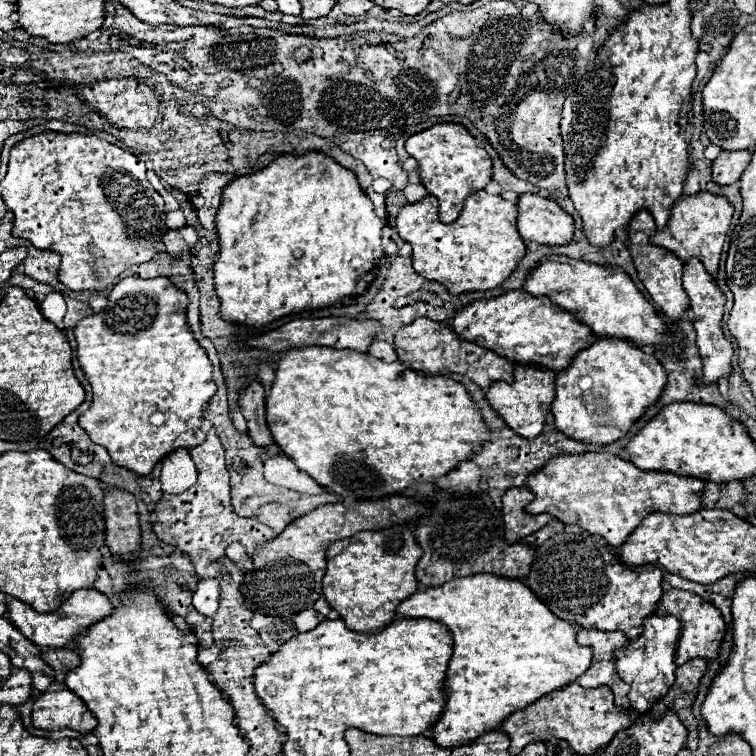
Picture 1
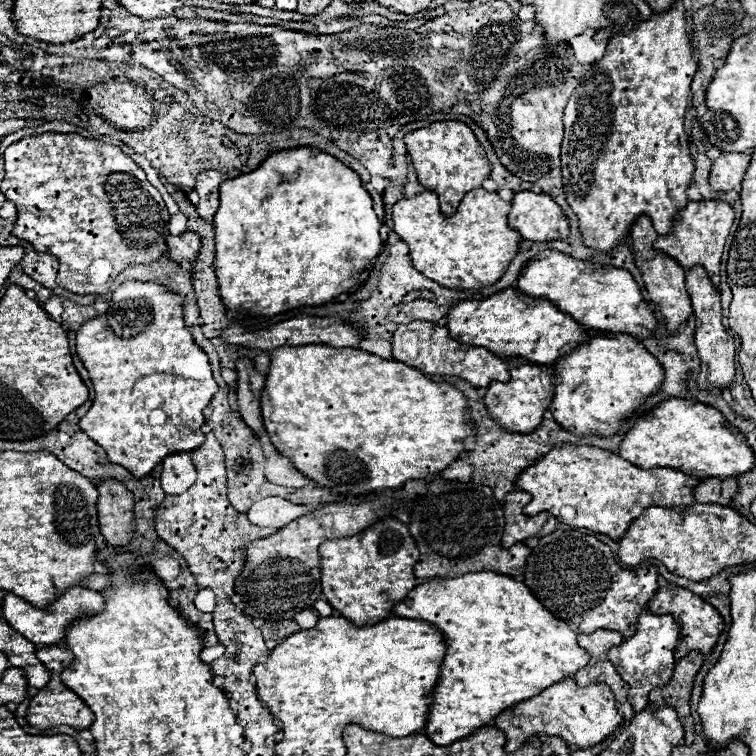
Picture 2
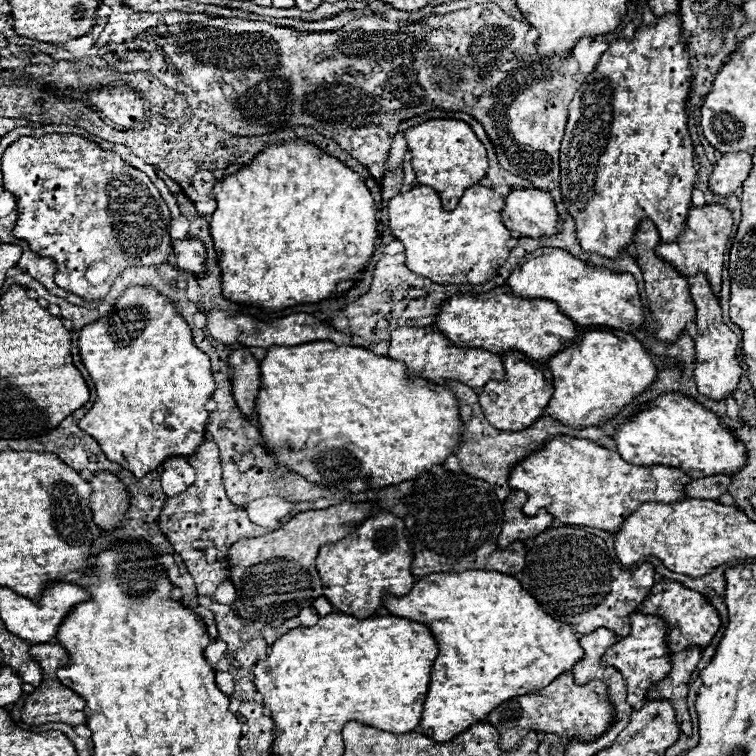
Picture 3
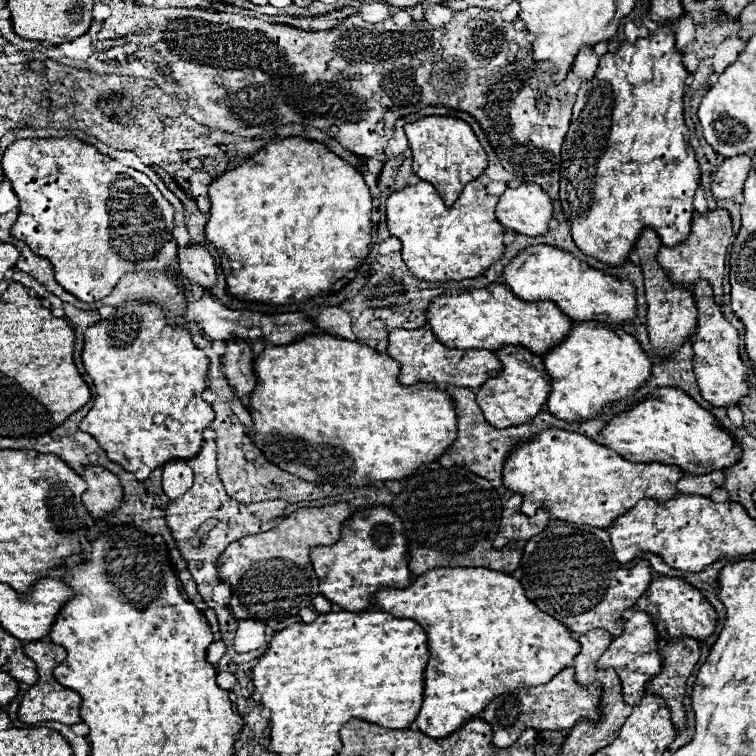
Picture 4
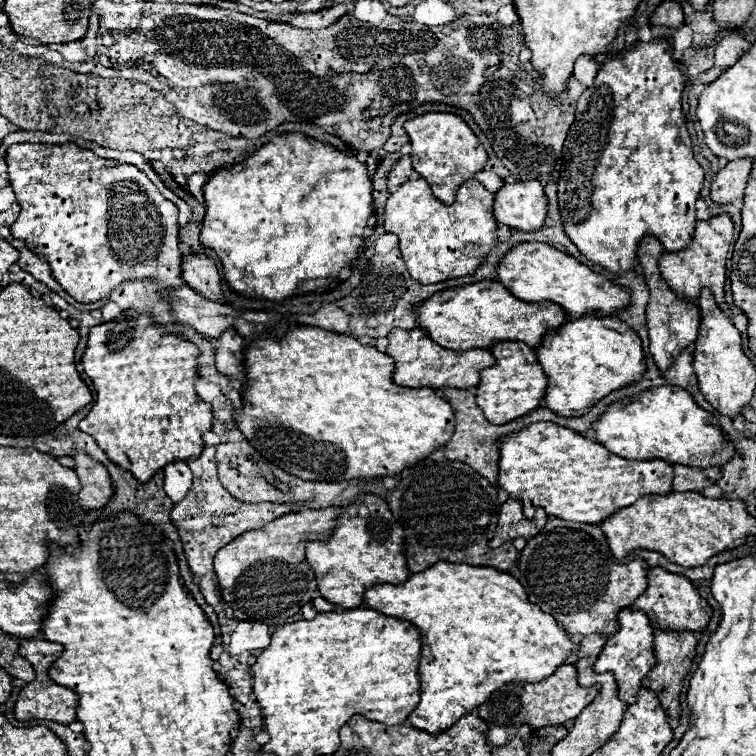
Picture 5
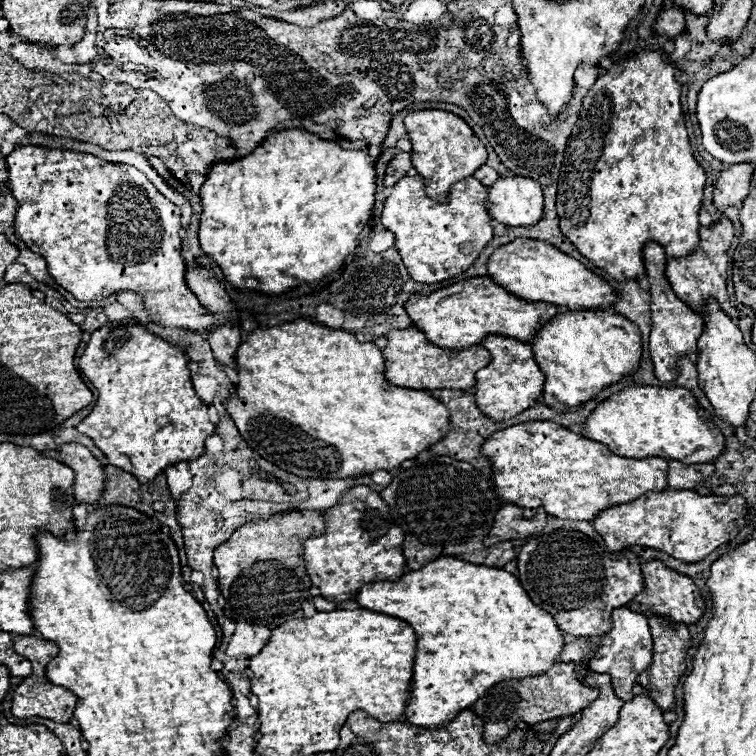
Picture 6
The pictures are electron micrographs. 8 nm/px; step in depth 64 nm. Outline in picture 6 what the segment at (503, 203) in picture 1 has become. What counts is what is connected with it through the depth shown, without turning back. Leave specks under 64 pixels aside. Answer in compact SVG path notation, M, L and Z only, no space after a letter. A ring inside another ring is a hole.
M422 176L400 178L384 202L382 224L396 234L396 248L410 276L424 284L434 284L464 272L494 236L492 218L486 210L486 186L472 176L452 184L446 204L426 196Z

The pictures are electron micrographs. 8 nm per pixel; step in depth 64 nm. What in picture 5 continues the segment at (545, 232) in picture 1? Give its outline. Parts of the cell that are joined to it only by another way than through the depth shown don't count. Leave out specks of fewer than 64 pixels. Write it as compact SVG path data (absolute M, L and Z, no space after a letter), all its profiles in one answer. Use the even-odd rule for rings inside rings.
M536 180L504 182L494 194L494 216L498 224L506 224L512 230L534 232L542 228L548 212L546 206L548 200Z

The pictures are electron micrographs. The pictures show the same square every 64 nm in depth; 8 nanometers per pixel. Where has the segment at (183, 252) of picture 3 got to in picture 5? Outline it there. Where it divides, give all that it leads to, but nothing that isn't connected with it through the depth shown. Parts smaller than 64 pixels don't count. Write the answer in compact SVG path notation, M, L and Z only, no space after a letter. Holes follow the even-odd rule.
M190 254L182 258L182 278L188 282L192 290L196 290L206 300L214 300L224 304L224 294L218 288L218 268L216 264L204 254Z

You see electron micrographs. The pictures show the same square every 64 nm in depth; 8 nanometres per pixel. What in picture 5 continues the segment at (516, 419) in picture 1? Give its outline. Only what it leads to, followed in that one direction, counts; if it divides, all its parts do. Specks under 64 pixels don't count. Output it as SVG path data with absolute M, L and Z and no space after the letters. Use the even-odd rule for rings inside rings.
M494 342L490 346L490 352L496 358L496 364L488 370L480 372L480 384L476 392L476 404L482 408L484 416L494 424L504 424L508 420L516 420L524 414L528 414L532 408L540 404L546 392L546 374L542 372L534 348L522 344L522 342Z

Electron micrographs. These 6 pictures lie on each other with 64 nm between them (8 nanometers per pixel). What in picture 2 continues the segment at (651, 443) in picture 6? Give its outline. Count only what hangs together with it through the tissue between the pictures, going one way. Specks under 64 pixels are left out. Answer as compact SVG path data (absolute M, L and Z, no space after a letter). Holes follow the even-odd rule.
M668 398L660 404L656 404L648 416L640 418L640 422L624 434L618 454L628 462L638 464L640 468L656 468L656 466L676 468L694 478L710 478L710 476L736 478L744 472L748 472L748 468L752 468L752 448L748 448L744 436L740 436L738 432L728 428L724 416L720 412L716 412L714 408L708 408L706 404L686 400L686 398Z

